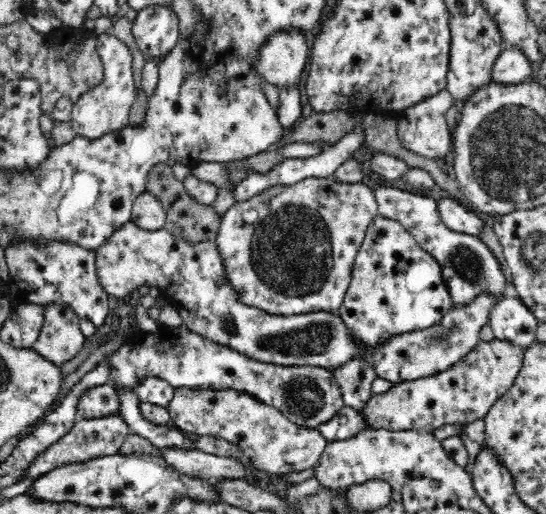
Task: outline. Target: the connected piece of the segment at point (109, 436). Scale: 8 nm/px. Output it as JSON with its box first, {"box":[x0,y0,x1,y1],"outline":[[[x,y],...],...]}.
{"box":[21,416,129,479],"outline":[[[110,416],[95,420],[79,419],[69,433],[52,443],[29,465],[29,471],[21,479],[27,479],[27,477],[37,479],[37,477],[42,476],[44,473],[49,473],[49,471],[60,465],[84,462],[107,454],[119,454],[126,438],[125,435],[129,432],[128,426],[121,417]]]}

